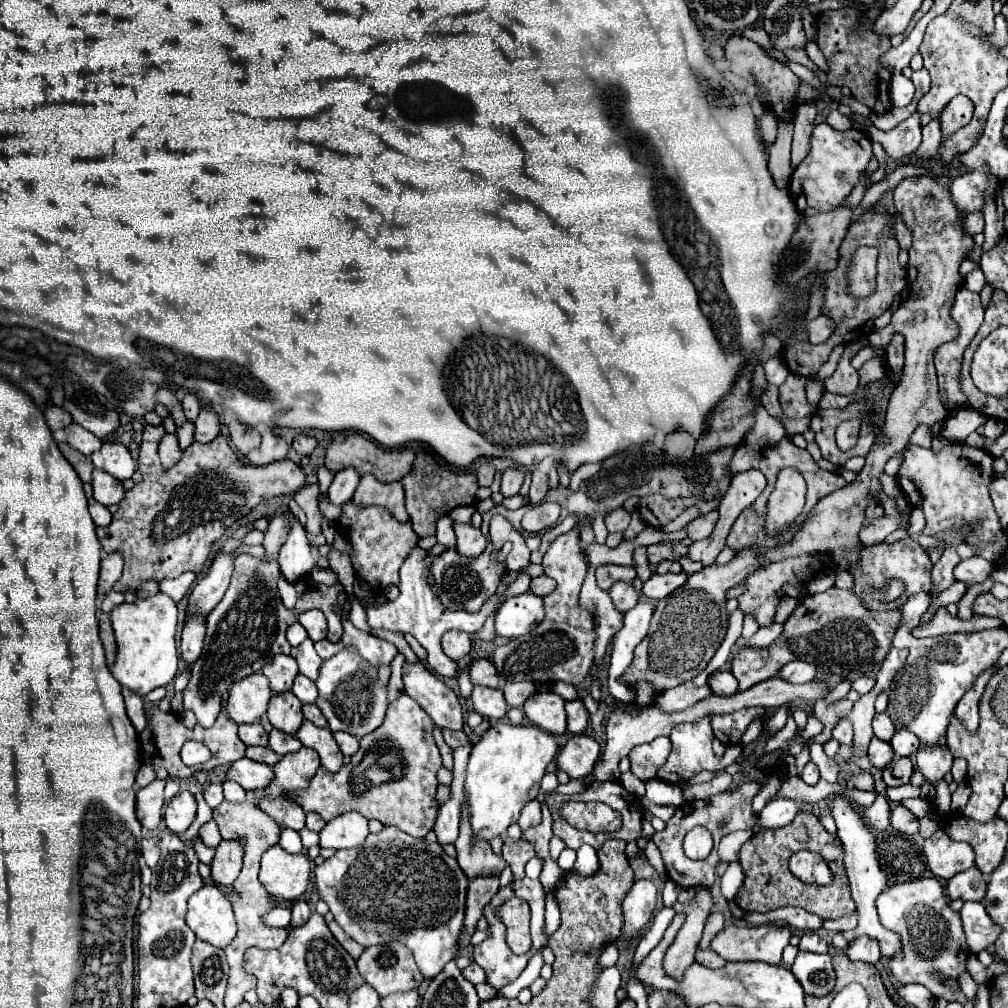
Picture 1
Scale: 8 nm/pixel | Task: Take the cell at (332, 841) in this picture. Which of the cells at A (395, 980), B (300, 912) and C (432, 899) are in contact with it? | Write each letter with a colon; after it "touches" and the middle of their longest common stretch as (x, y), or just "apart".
A: apart
B: apart
C: touches (353, 847)

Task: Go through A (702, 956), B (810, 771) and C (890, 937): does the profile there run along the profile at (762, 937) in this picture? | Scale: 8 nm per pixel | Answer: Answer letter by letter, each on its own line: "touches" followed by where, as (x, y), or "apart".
A: touches (718, 954)
B: apart
C: apart

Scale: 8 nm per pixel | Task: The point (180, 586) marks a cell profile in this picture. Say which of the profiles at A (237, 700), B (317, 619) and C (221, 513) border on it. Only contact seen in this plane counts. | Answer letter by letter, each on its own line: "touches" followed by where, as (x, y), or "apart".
A: apart
B: apart
C: touches (179, 575)

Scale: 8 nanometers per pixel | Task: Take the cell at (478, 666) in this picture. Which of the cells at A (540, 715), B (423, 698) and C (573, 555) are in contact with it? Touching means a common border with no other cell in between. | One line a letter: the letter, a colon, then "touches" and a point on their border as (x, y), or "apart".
A: apart
B: apart
C: touches (495, 669)

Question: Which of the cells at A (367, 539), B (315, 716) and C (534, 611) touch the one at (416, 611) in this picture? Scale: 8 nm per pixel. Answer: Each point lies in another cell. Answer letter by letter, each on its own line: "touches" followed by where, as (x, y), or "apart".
A: touches (404, 561)
B: apart
C: touches (508, 597)

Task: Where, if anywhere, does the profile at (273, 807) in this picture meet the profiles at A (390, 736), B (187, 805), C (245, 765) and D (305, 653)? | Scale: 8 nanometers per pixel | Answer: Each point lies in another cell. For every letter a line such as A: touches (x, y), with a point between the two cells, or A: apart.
A: touches (308, 783)
B: apart
C: touches (271, 778)
D: apart

